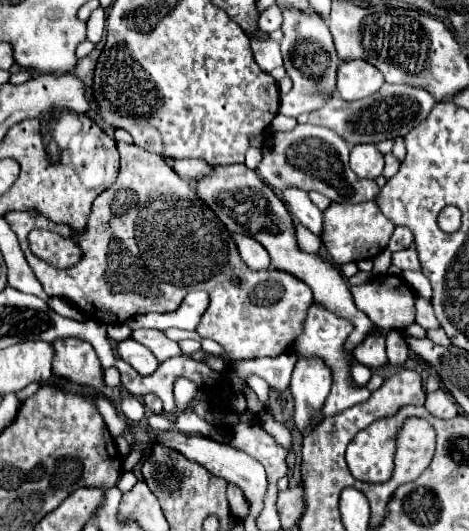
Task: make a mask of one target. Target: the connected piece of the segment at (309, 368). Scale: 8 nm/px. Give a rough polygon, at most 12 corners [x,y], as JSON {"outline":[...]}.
{"outline":[[301,358],[291,376],[295,424],[303,430],[331,390],[323,360]]}

